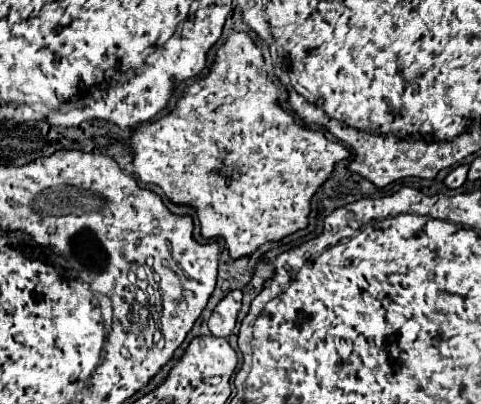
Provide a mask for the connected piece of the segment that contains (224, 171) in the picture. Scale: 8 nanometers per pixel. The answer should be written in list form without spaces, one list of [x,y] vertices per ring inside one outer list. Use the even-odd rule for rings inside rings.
[[[232,33],[228,37],[228,41],[218,47],[214,63],[210,65],[208,73],[204,77],[198,77],[182,95],[182,99],[178,101],[176,109],[170,111],[168,115],[164,115],[162,119],[138,127],[132,135],[132,147],[134,147],[134,173],[140,181],[144,183],[156,183],[164,189],[164,193],[174,201],[174,203],[184,203],[190,205],[200,221],[200,229],[204,237],[212,237],[212,239],[224,239],[224,245],[228,247],[232,259],[242,257],[242,255],[250,255],[256,247],[260,247],[266,241],[278,241],[298,229],[304,229],[308,225],[308,215],[311,211],[310,197],[316,193],[316,189],[330,177],[332,167],[336,161],[342,161],[348,157],[348,149],[336,141],[330,141],[324,137],[322,131],[314,131],[314,129],[304,129],[302,125],[298,125],[292,114],[286,113],[280,105],[276,107],[276,99],[278,99],[278,91],[276,87],[268,81],[268,69],[264,65],[264,57],[260,53],[260,49],[256,47],[256,43],[246,35],[246,33]]]

